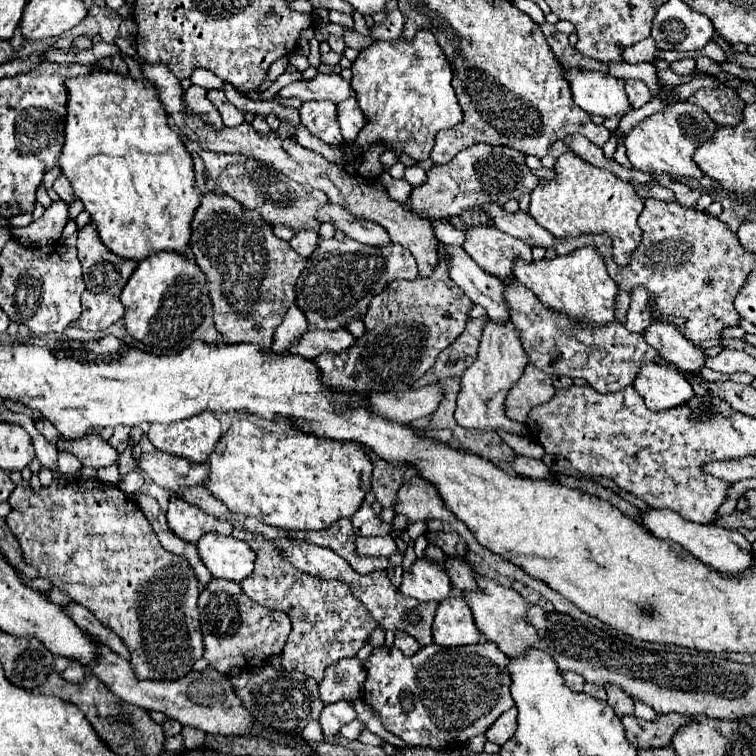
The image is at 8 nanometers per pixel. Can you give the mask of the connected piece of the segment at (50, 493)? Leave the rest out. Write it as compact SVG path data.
M22 479L10 495L10 505L12 511L6 523L20 541L24 559L38 569L40 577L50 579L56 589L66 591L124 639L138 679L180 679L192 669L204 651L196 607L200 593L198 579L182 555L174 555L158 543L150 523L124 491L100 479L76 479L70 483L54 479L36 493Z

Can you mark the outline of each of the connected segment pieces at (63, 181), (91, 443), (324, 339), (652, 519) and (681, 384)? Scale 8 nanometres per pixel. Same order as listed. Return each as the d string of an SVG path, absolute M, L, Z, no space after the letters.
M60 175L60 177L54 181L54 191L60 195L60 199L62 199L64 203L72 203L74 191L72 191L70 181L68 181L64 175Z
M90 431L90 435L82 435L82 439L62 439L56 441L58 451L68 451L82 461L84 467L100 469L112 463L118 463L118 453L114 447L108 445L104 437Z
M346 329L338 331L306 331L298 341L290 345L290 353L300 355L304 359L316 359L326 351L342 353L354 343L354 335Z
M650 509L650 511L642 511L640 513L640 525L650 531L652 535L656 535L658 539L670 539L678 545L682 545L688 553L692 553L696 559L700 559L702 563L714 567L720 573L728 573L734 575L738 571L744 571L746 567L752 567L752 545L746 541L746 537L740 531L730 531L730 529L722 529L716 523L692 523L682 519L678 513L670 511L670 509Z
M642 363L640 373L632 385L642 395L646 407L652 411L678 407L690 401L694 395L692 385L678 369L656 363Z

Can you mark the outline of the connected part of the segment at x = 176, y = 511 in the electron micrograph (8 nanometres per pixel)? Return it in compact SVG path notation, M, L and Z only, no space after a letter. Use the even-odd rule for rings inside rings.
M172 495L168 511L168 527L170 531L174 531L174 535L178 535L180 539L186 539L188 543L196 543L200 539L200 535L206 533L222 533L222 535L230 535L234 525L230 525L228 521L220 521L214 519L212 515L206 515L202 509L184 503L180 497Z

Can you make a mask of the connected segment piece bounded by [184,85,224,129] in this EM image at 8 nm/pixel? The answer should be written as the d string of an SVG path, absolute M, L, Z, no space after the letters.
M192 85L186 95L184 95L184 101L188 105L188 111L202 117L208 125L212 125L214 129L218 127L224 127L222 123L222 117L218 113L218 109L214 107L214 103L208 99L206 95L206 89L204 87L198 87L198 85Z

